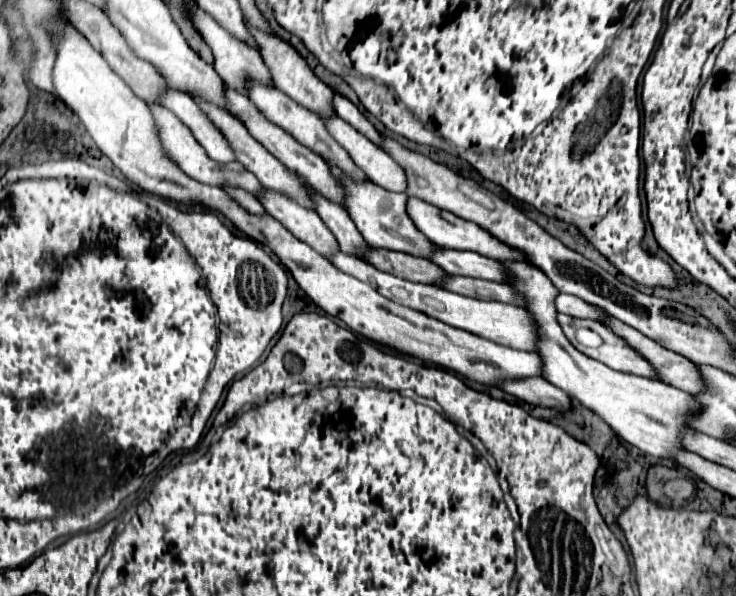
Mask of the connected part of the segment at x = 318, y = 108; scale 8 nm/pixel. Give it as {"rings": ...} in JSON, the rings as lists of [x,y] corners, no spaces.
{"rings":[[[248,26],[248,30],[252,32],[254,38],[258,38],[258,46],[260,46],[260,54],[266,62],[266,66],[272,70],[272,78],[274,78],[274,84],[278,90],[282,90],[284,94],[288,94],[290,98],[294,98],[300,106],[312,110],[314,114],[322,116],[322,118],[332,118],[336,116],[334,112],[334,106],[332,106],[332,98],[334,98],[334,92],[332,88],[328,88],[322,80],[318,80],[314,76],[314,72],[310,70],[310,66],[306,64],[306,60],[284,40],[276,38],[276,36],[270,36],[270,34],[264,34],[264,32],[258,32],[258,30],[252,30]]]}

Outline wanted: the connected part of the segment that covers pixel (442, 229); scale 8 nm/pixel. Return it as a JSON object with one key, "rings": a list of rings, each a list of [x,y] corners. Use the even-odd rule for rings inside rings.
{"rings":[[[408,198],[408,214],[410,218],[414,220],[416,228],[422,230],[428,240],[432,240],[434,244],[440,244],[442,248],[454,248],[454,250],[472,250],[472,252],[478,252],[478,254],[484,254],[488,258],[496,258],[500,262],[506,262],[506,260],[514,260],[514,262],[522,262],[526,260],[524,254],[520,254],[520,250],[514,250],[510,248],[508,244],[500,242],[498,238],[492,238],[492,234],[488,234],[486,230],[482,230],[480,226],[468,222],[468,220],[462,220],[458,216],[454,216],[452,212],[446,212],[446,210],[440,210],[428,202],[422,202],[418,198]]]}

